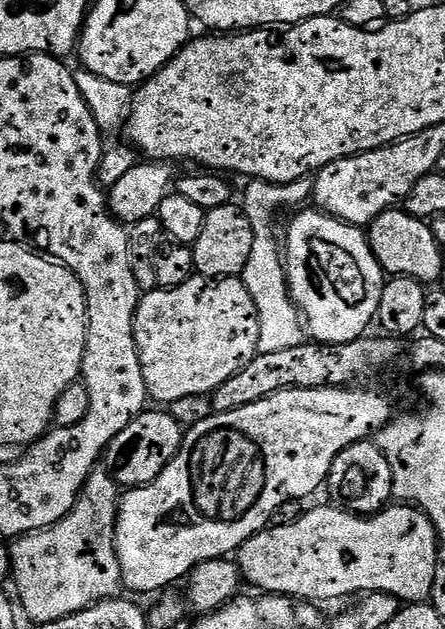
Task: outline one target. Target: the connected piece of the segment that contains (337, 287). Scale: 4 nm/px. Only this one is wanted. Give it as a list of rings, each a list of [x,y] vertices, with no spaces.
[[[316,207],[302,208],[299,213],[290,223],[289,230],[283,233],[283,264],[289,293],[307,326],[308,336],[314,342],[346,345],[366,336],[370,332],[369,324],[372,326],[376,322],[387,274],[375,259],[364,228],[343,223]]]

